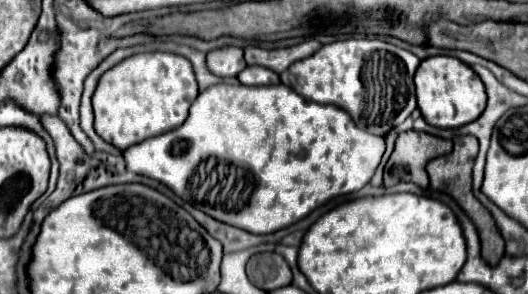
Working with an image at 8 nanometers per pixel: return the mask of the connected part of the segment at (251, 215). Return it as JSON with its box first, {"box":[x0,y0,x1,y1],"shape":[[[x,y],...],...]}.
{"box":[124,84,384,234],"shape":[[[214,84],[198,94],[188,120],[180,128],[130,146],[124,150],[124,158],[130,172],[166,184],[176,196],[208,216],[252,234],[272,234],[302,220],[330,198],[364,188],[384,150],[384,136],[372,136],[358,128],[350,114],[332,104],[304,100],[286,84]]]}

